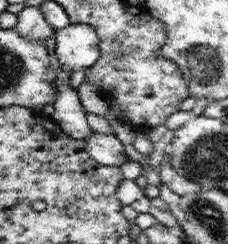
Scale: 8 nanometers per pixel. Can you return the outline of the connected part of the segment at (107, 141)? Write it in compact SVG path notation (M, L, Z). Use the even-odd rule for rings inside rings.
M94 133L87 141L92 159L100 165L121 167L124 162L130 161L124 151L122 140L114 135Z

